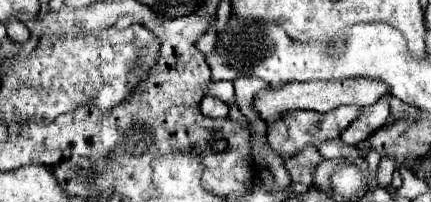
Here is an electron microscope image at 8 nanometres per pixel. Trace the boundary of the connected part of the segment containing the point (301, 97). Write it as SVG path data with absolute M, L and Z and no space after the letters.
M350 78L350 80L312 80L312 82L290 82L276 90L262 90L254 96L254 112L264 120L272 122L278 116L290 112L290 110L316 110L316 112L330 112L342 104L354 104L354 106L368 106L380 100L380 96L388 94L388 86L384 82L378 82L374 78Z

